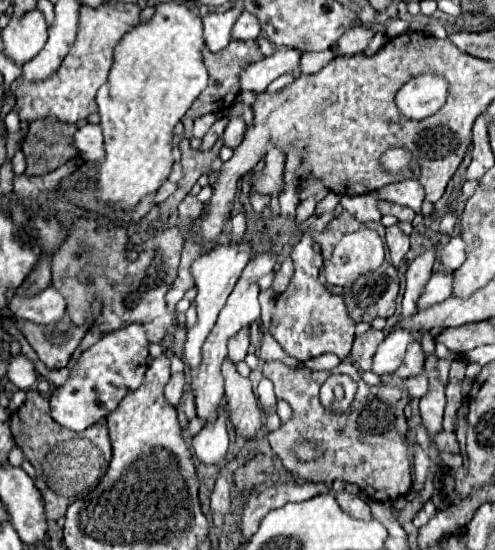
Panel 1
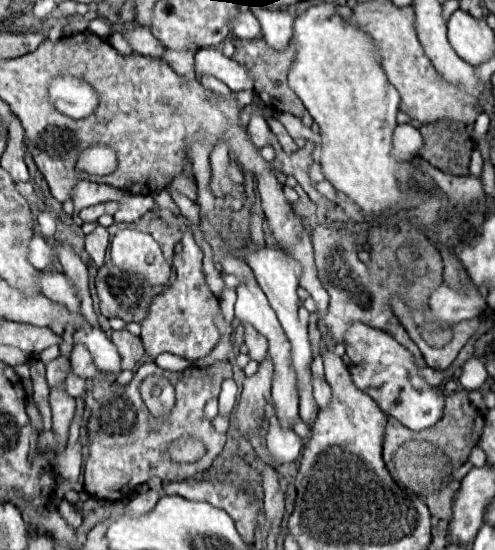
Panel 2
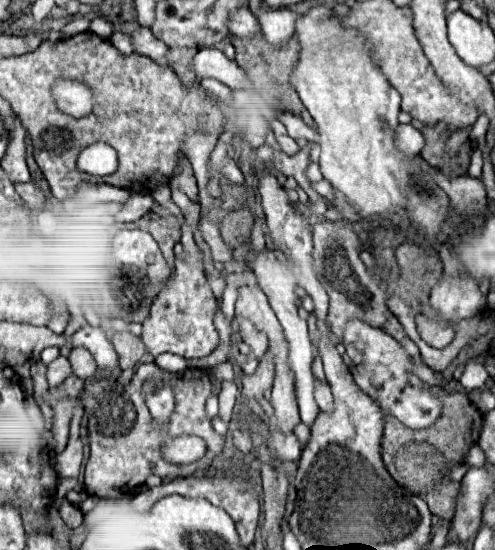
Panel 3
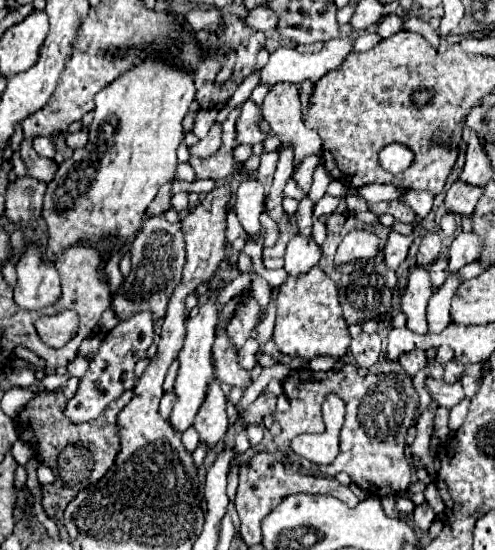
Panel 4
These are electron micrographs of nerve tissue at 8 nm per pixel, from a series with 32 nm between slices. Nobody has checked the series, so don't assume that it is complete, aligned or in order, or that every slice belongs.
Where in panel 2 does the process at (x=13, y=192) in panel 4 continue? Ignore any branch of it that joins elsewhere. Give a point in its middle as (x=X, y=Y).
(x=464, y=190)

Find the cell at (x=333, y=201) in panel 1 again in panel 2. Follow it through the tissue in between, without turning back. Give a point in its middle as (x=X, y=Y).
(x=163, y=199)

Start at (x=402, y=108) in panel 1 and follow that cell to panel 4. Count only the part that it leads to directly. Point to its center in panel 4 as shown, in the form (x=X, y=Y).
(x=422, y=97)

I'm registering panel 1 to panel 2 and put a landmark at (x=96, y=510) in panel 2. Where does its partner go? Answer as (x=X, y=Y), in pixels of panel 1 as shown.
(x=398, y=510)

